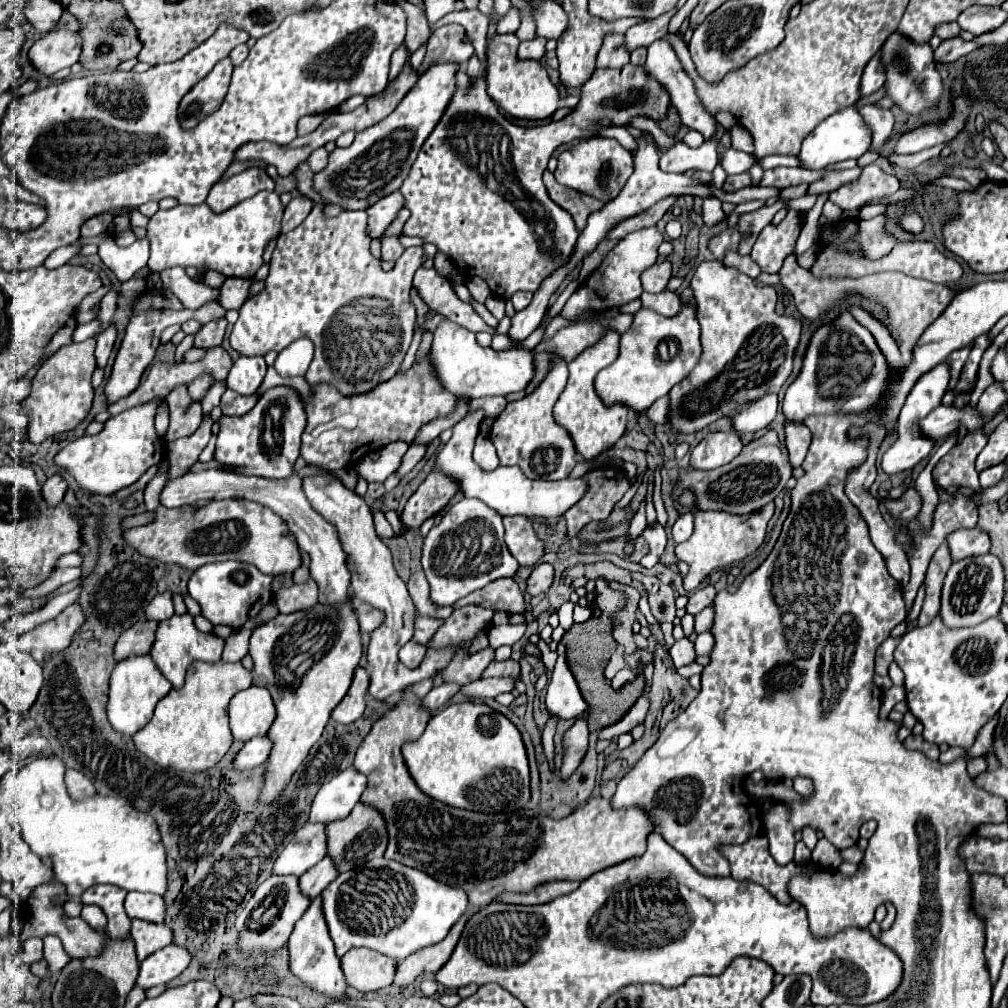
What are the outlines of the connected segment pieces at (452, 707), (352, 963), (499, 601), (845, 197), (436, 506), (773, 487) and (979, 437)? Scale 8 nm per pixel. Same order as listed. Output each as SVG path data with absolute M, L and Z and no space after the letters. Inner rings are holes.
M453 703L437 711L429 719L423 735L413 743L405 743L403 757L419 789L449 807L481 813L513 813L523 809L531 799L529 761L521 733L505 715L483 703Z
M355 947L341 957L341 969L349 987L369 993L391 985L395 961L389 961L389 957L367 947Z
M497 579L489 585L485 585L483 589L469 593L461 601L457 601L453 605L453 609L463 607L463 605L481 605L481 607L489 607L495 611L501 609L507 613L523 613L523 609L525 609L523 593L519 591L519 587L513 579Z
M867 165L863 175L829 193L829 199L843 210L857 210L875 199L889 197L899 189L899 181L895 175L883 173L877 165Z
M433 469L429 477L419 485L419 489L405 503L405 509L399 515L401 533L405 533L407 529L421 527L421 523L431 515L439 513L455 493L457 489L453 489L453 481L449 481L449 477Z
M769 429L765 435L753 439L743 447L743 451L727 465L711 469L711 471L681 471L679 473L679 489L675 491L675 503L681 489L691 487L697 495L697 509L723 509L729 513L751 513L773 501L791 479L791 463L787 457L787 449L781 445L777 433Z
M979 429L977 433L967 433L965 439L957 447L953 447L933 469L937 483L941 487L955 485L957 489L981 491L979 475L975 471L975 459L985 443L987 437L983 435L983 429Z

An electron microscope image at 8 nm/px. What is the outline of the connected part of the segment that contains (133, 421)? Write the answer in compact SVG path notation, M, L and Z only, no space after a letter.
M155 397L155 401L147 401L145 405L137 405L111 417L101 433L83 435L71 441L55 455L53 463L61 469L61 473L73 477L79 489L87 495L111 495L129 487L157 463L155 445L163 445L163 441L155 433L155 413L161 403L163 399Z

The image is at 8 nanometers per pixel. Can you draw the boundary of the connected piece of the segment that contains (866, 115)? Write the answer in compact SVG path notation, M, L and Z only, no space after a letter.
M865 105L859 113L871 131L871 149L881 147L893 131L893 113L889 109L877 109L875 105Z

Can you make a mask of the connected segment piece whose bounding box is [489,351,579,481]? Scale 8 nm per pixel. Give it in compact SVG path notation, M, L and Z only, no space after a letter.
M547 351L547 355L551 365L547 377L531 395L525 395L519 401L507 403L503 413L499 413L499 417L493 421L489 439L497 449L497 457L501 465L519 465L529 479L555 481L555 479L565 479L571 473L571 469L579 459L579 453L573 445L569 431L561 427L553 417L553 405L561 389L565 387L565 381L569 375L567 361L555 351Z

